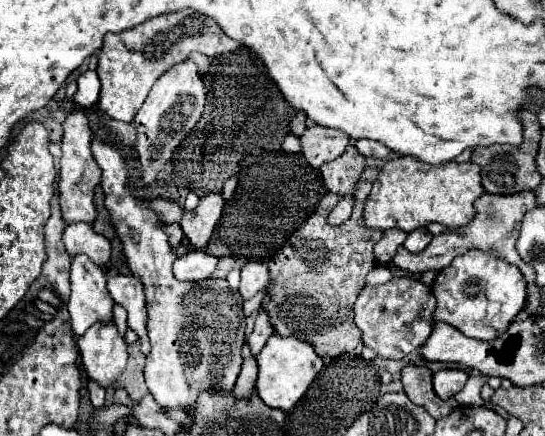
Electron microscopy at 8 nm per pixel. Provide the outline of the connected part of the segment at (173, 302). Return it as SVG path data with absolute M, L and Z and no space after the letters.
M94 138L92 154L102 168L106 208L112 214L112 224L124 244L128 266L146 286L146 332L152 350L146 358L144 378L150 394L160 408L182 412L190 412L204 390L230 394L240 374L246 330L246 316L242 312L244 300L240 292L230 290L228 282L218 278L202 282L176 280L172 274L176 254L168 244L168 236L160 228L162 222L158 220L158 214L144 206L128 190L128 166L120 150Z

